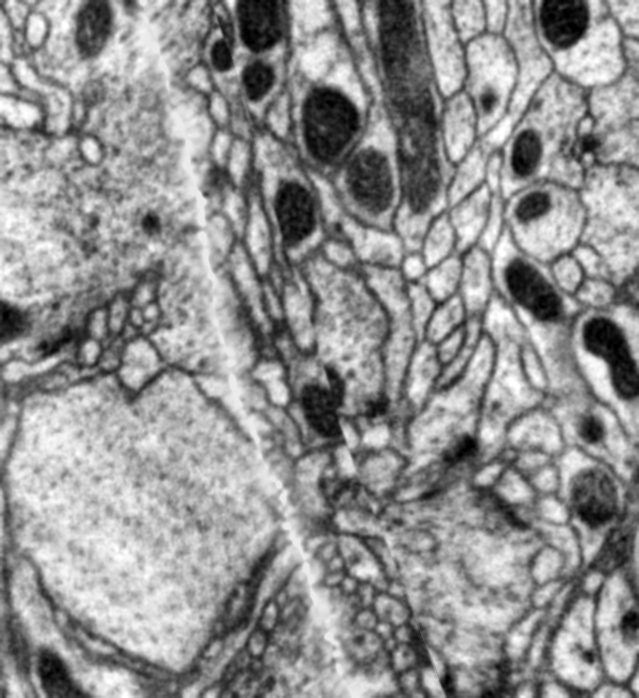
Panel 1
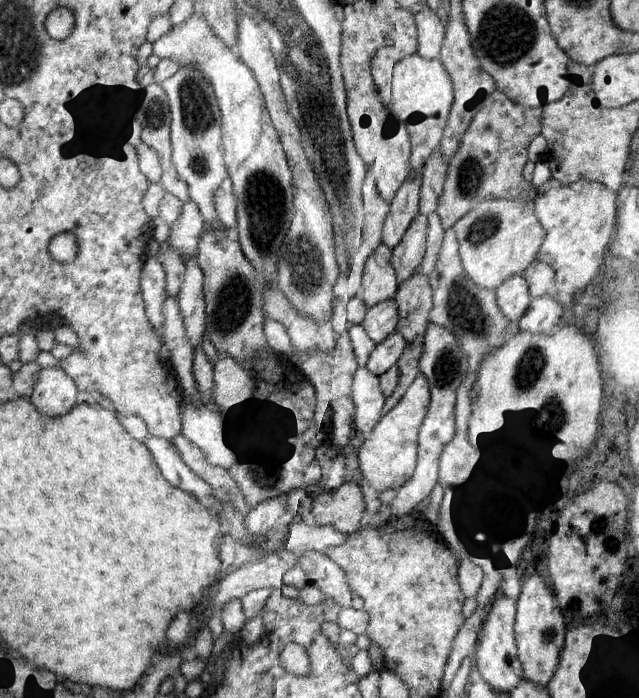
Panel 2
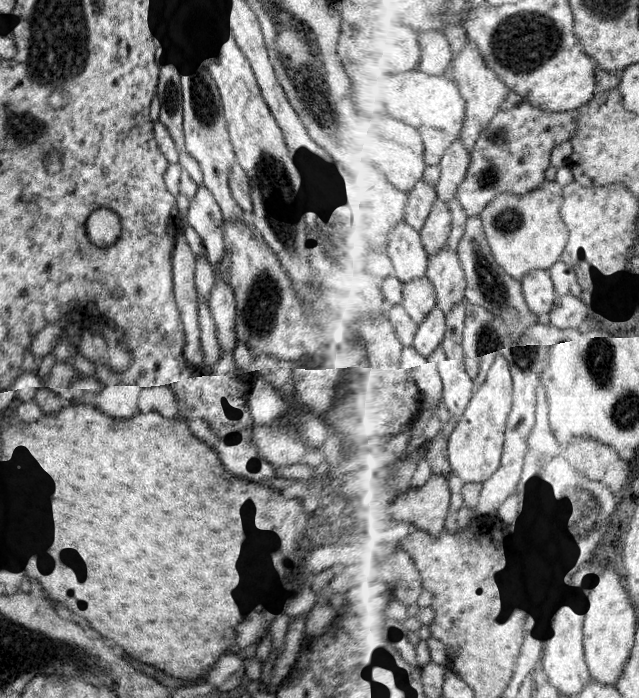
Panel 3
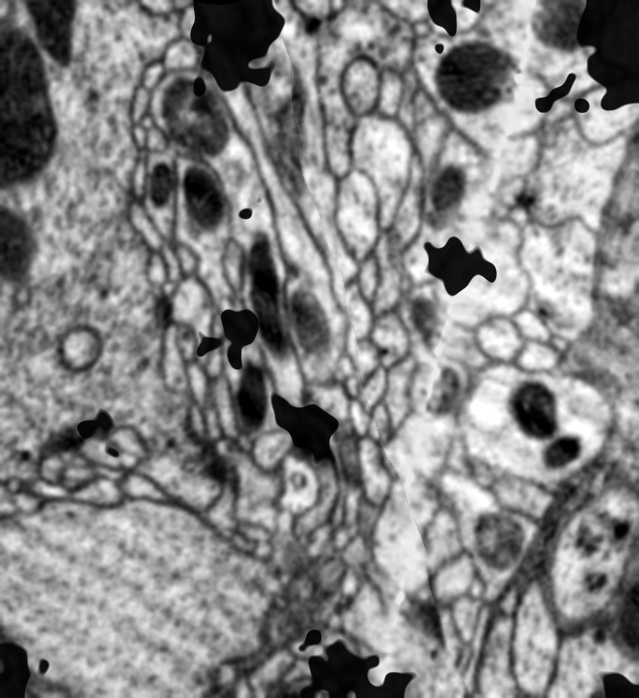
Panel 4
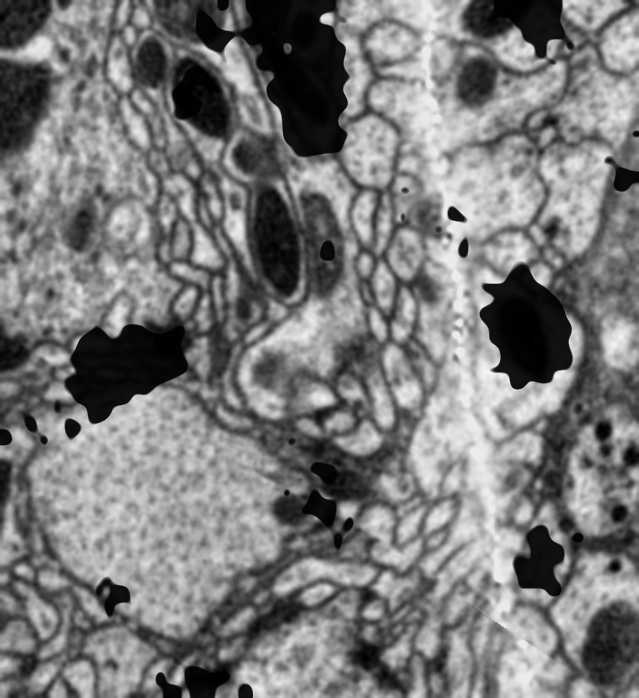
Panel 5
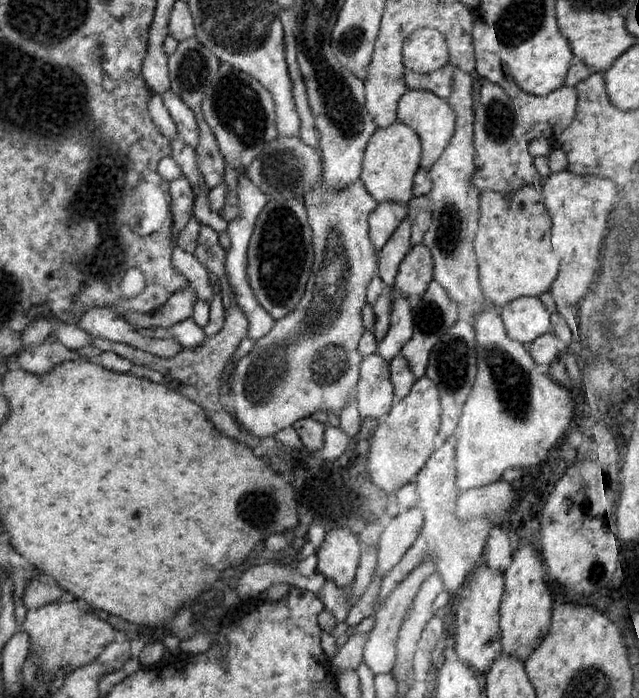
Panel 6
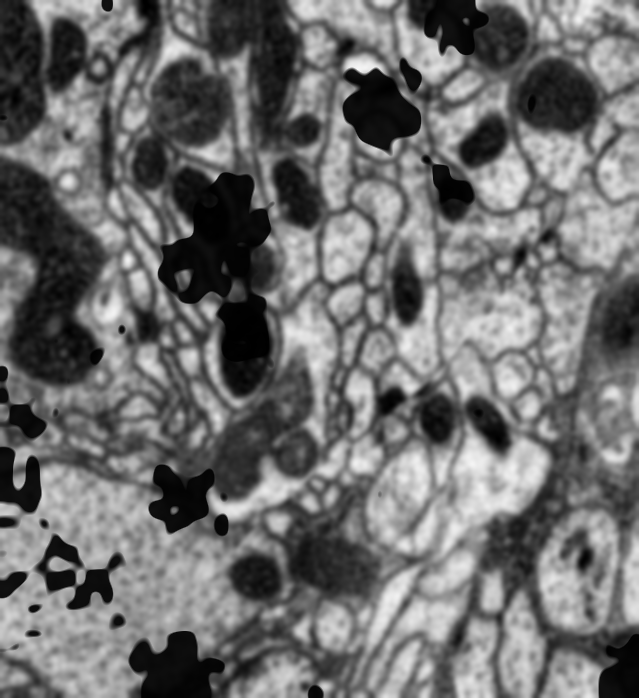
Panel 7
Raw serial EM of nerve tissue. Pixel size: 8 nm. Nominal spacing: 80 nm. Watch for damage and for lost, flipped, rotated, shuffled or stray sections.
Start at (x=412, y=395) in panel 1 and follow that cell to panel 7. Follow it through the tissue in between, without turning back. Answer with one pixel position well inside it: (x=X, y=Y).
(x=367, y=455)

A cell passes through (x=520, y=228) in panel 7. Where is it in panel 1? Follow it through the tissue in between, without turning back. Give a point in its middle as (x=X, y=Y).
(x=540, y=147)

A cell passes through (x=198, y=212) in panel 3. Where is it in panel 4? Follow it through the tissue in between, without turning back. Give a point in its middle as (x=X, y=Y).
(x=191, y=304)

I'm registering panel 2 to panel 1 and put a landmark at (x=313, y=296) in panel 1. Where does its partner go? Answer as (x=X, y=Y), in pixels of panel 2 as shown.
(x=246, y=373)

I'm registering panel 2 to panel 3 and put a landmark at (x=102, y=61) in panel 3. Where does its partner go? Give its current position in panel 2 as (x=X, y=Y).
(x=65, y=78)

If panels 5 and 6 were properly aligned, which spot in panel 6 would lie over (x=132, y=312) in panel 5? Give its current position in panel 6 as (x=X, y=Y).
(x=134, y=292)

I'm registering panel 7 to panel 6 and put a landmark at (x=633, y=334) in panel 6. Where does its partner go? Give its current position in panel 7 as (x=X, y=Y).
(x=629, y=422)

